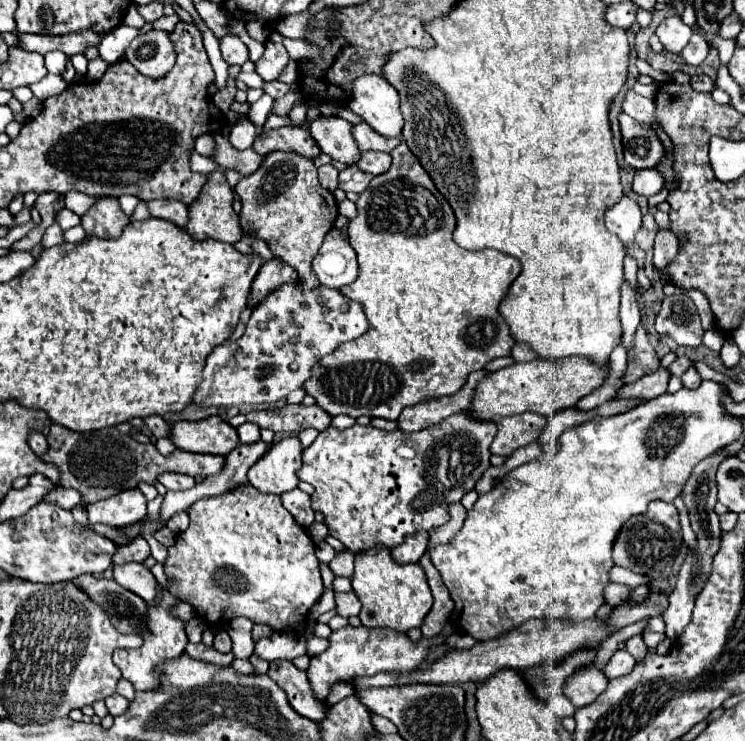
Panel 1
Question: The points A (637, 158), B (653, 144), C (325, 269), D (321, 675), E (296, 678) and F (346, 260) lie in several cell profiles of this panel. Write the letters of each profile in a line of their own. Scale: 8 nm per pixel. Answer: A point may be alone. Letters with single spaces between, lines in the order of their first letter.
A B
C F
D
E

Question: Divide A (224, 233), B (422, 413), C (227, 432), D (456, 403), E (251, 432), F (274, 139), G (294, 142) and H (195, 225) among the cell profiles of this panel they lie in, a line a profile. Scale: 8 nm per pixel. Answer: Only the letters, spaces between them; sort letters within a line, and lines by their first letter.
A H
B D
C
E
F G

